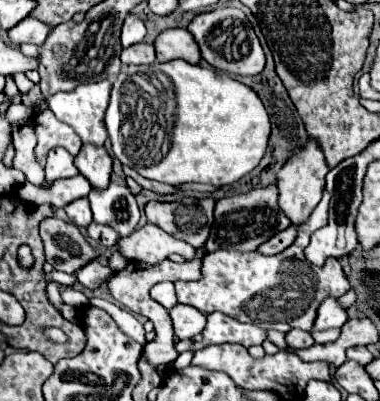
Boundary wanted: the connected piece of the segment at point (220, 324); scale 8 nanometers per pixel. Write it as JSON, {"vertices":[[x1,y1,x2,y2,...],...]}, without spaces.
{"vertices":[[213,312,207,316,207,326,203,330,203,340,199,342,199,346,235,342,249,348,255,344,263,344,265,340,267,340,267,330,255,324,239,322,223,312]]}

